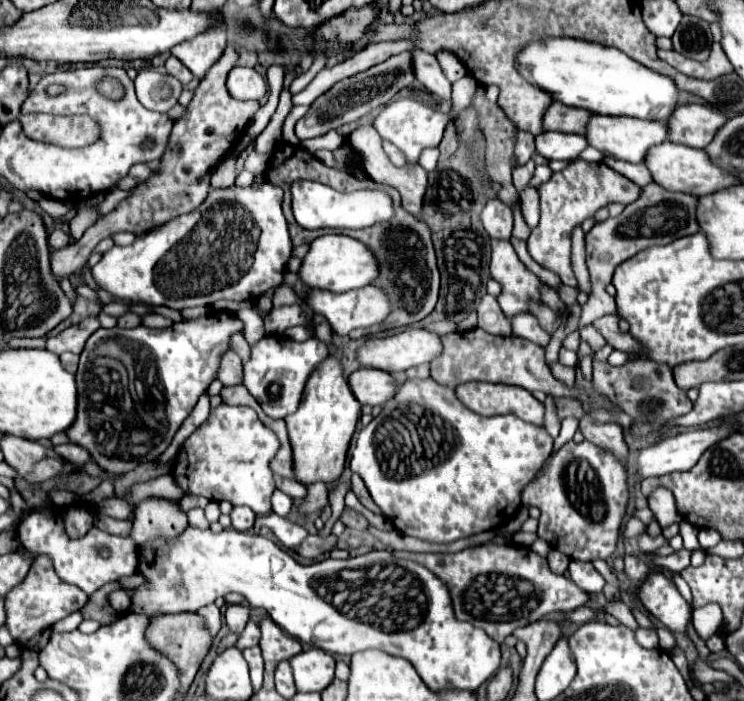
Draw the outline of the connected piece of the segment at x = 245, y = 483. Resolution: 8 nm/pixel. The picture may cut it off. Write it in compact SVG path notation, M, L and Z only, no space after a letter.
M221 404L211 416L209 420L199 426L183 444L183 448L179 450L175 468L173 468L173 476L175 482L187 492L187 494L199 494L205 496L209 500L229 500L233 506L249 506L257 516L261 514L269 514L271 506L269 506L269 498L275 490L275 482L273 482L273 472L269 468L271 458L275 456L275 452L279 450L279 440L277 436L263 426L263 422L257 418L255 410L247 408L247 406L227 406Z

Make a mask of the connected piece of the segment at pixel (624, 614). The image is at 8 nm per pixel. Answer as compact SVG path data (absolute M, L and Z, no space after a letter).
M617 600L617 602L613 602L613 606L611 606L611 602L607 604L607 614L611 614L611 616L615 616L621 624L625 624L627 628L631 628L631 630L637 630L639 628L639 624L637 624L637 620L635 620L635 616L631 614L631 610L621 602L621 600Z

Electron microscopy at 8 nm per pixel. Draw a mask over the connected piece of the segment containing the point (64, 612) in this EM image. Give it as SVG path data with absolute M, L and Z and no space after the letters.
M35 556L25 580L5 596L5 610L7 610L5 624L9 626L15 644L23 646L27 640L31 640L43 628L63 620L71 612L77 612L79 608L83 608L85 602L87 602L87 598L71 598L71 584L57 580L51 558Z

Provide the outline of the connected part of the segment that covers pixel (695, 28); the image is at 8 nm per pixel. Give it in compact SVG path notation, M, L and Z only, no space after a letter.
M683 14L683 20L671 36L671 42L675 52L693 60L707 60L713 44L709 22L701 22L695 16Z

